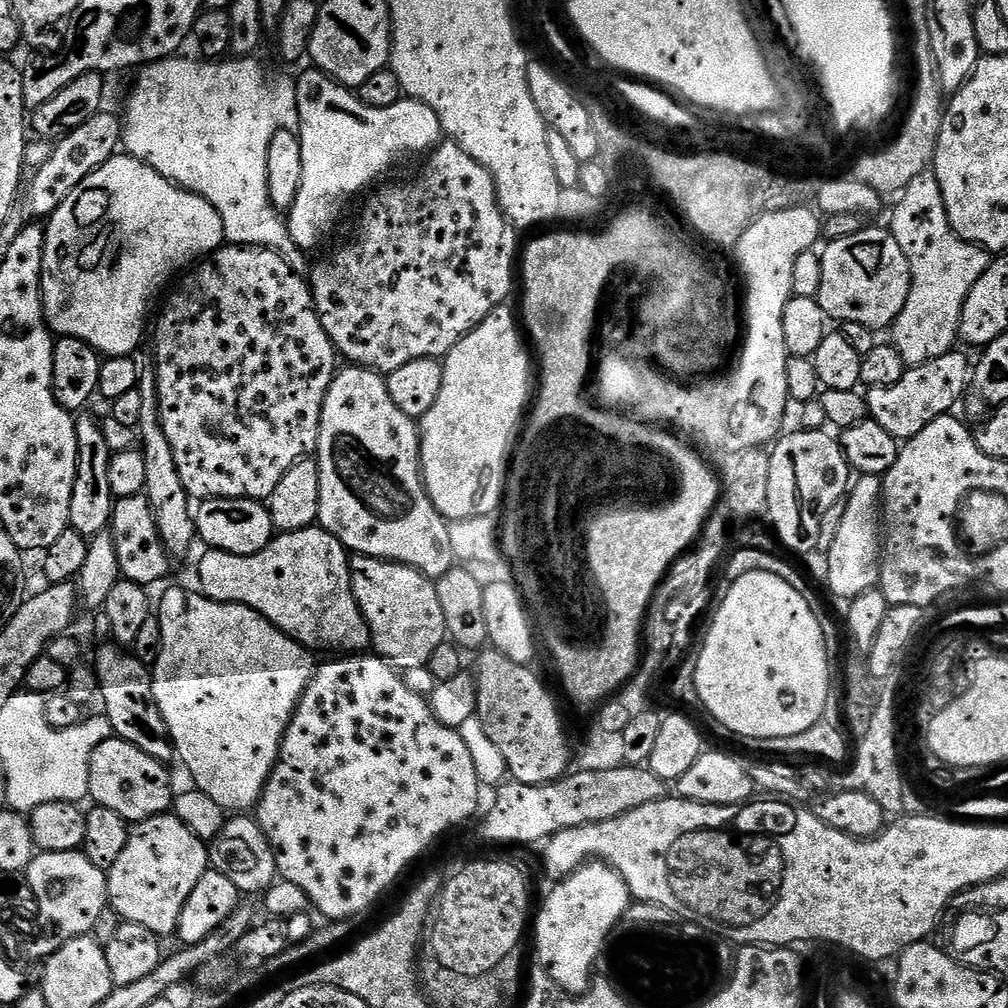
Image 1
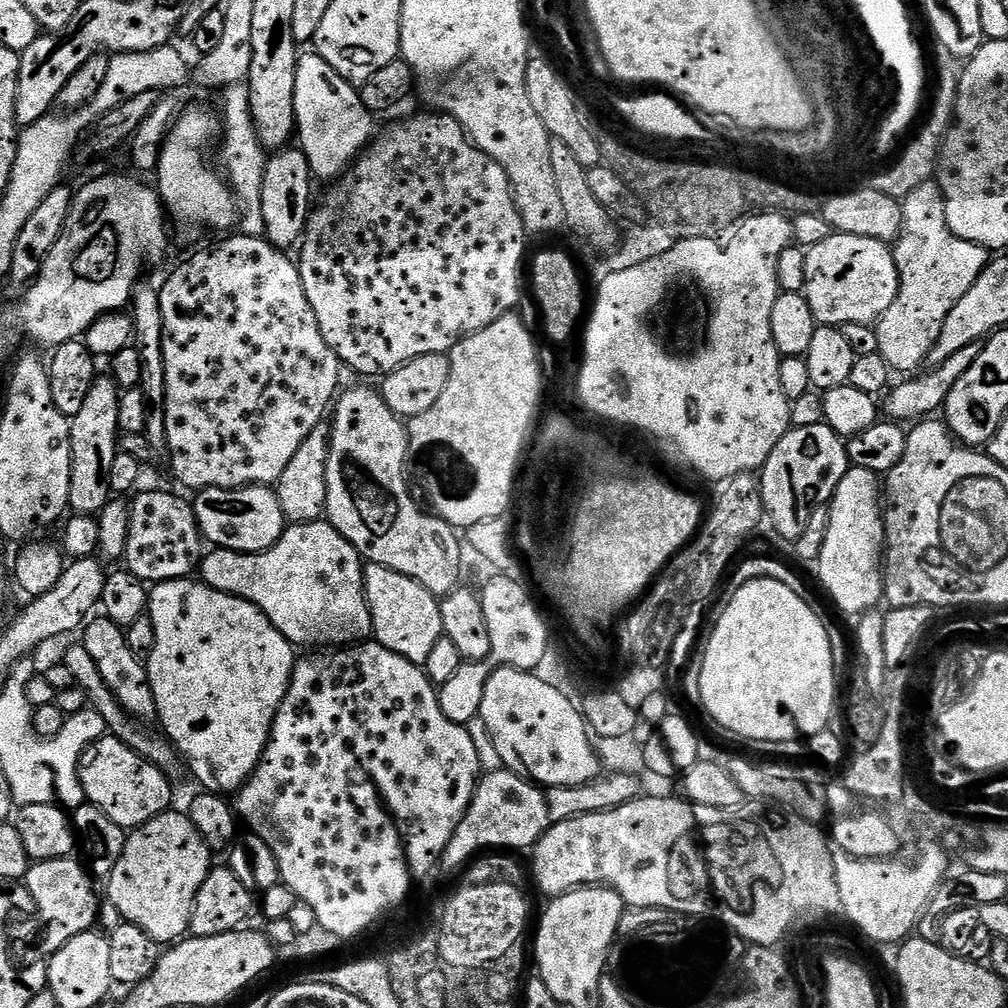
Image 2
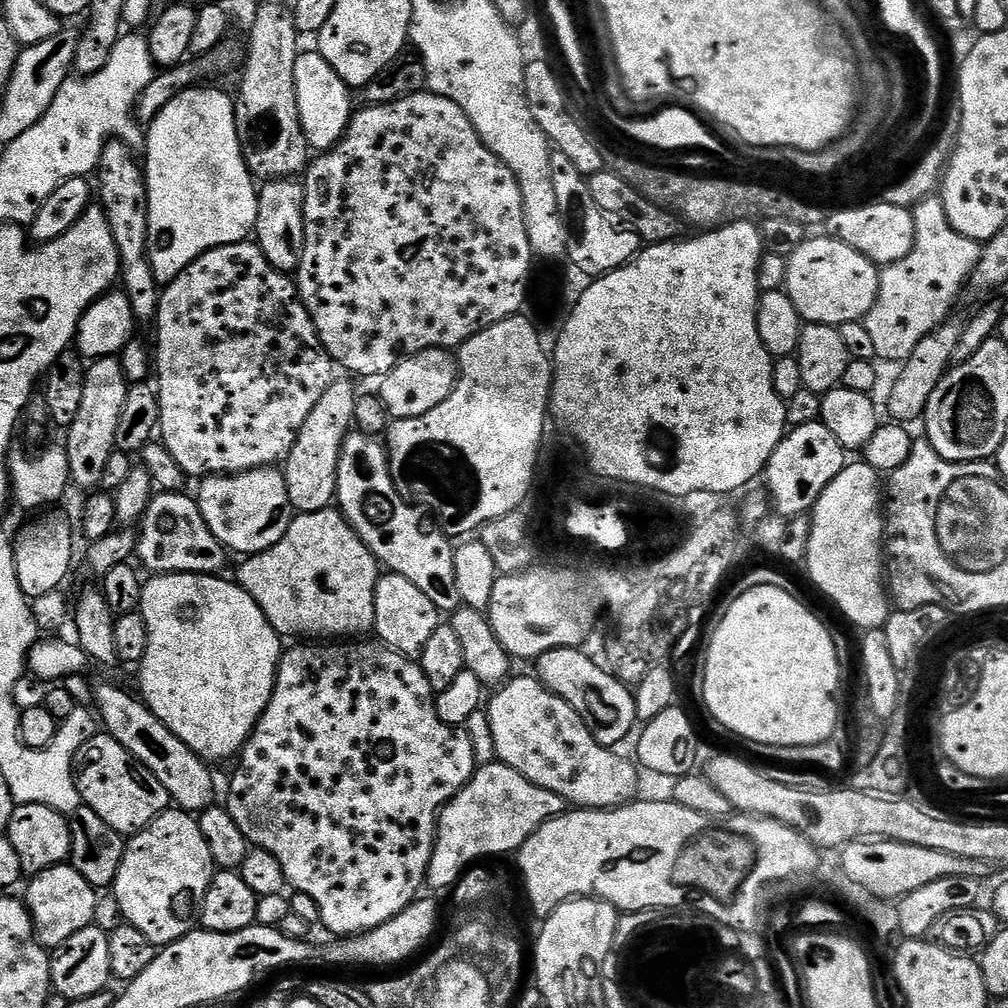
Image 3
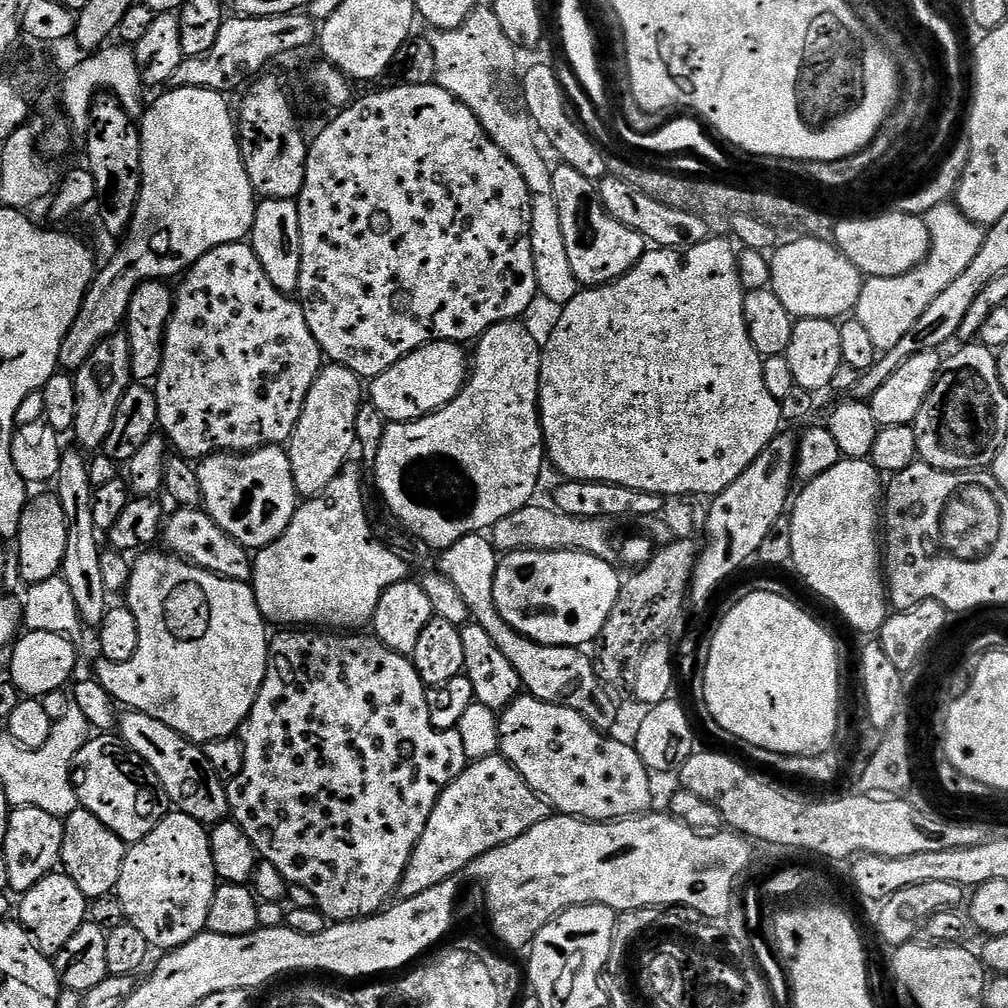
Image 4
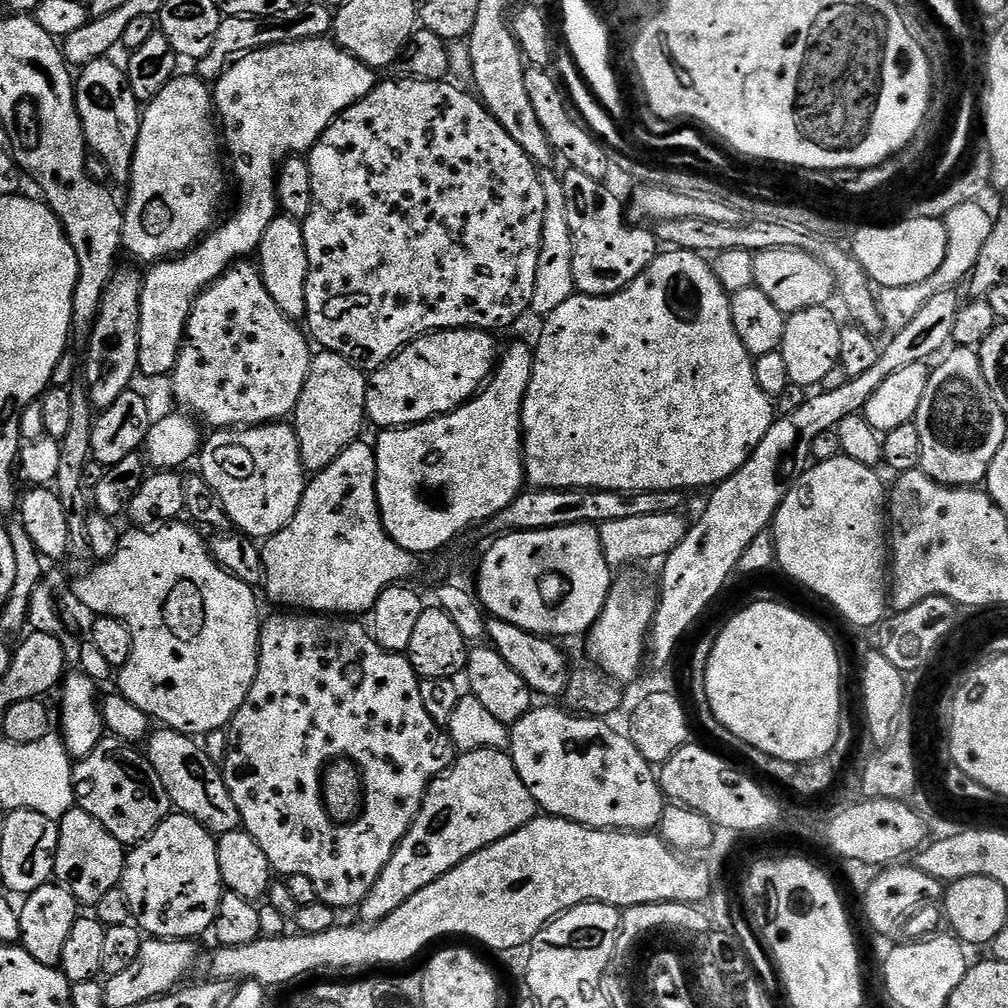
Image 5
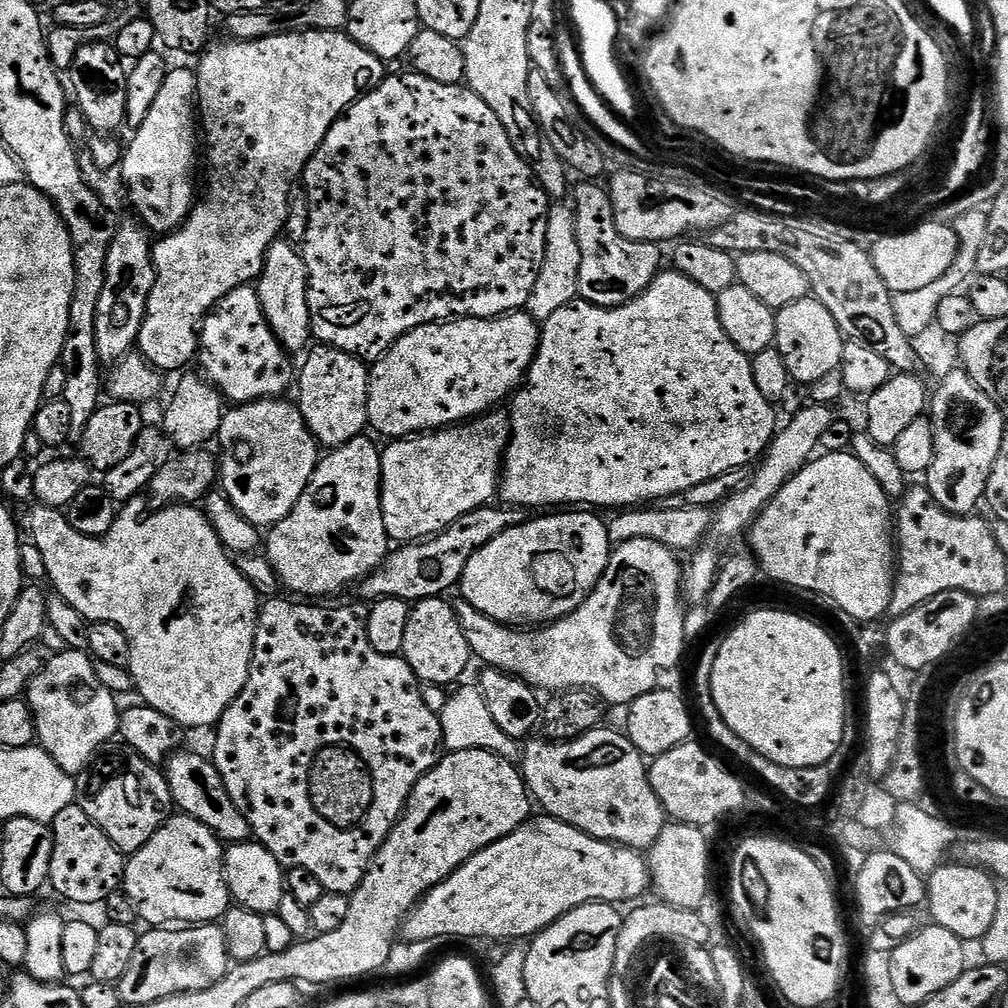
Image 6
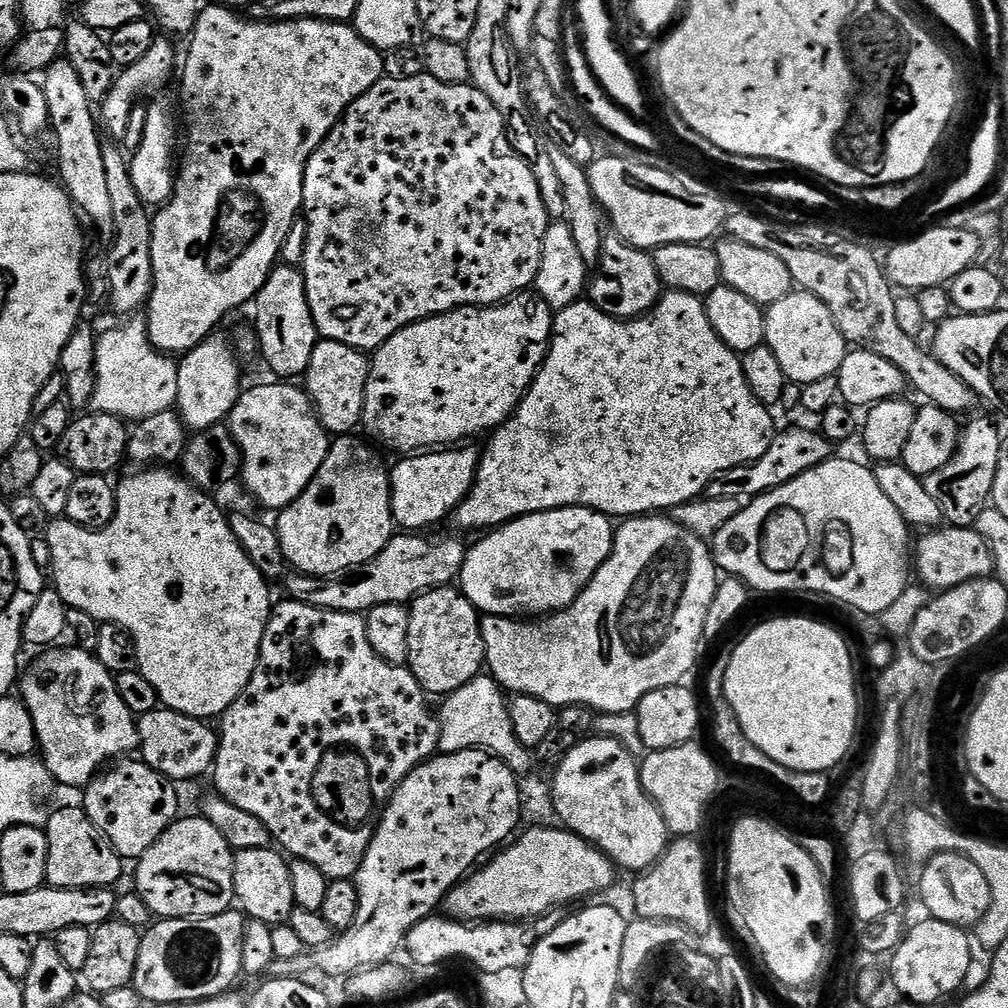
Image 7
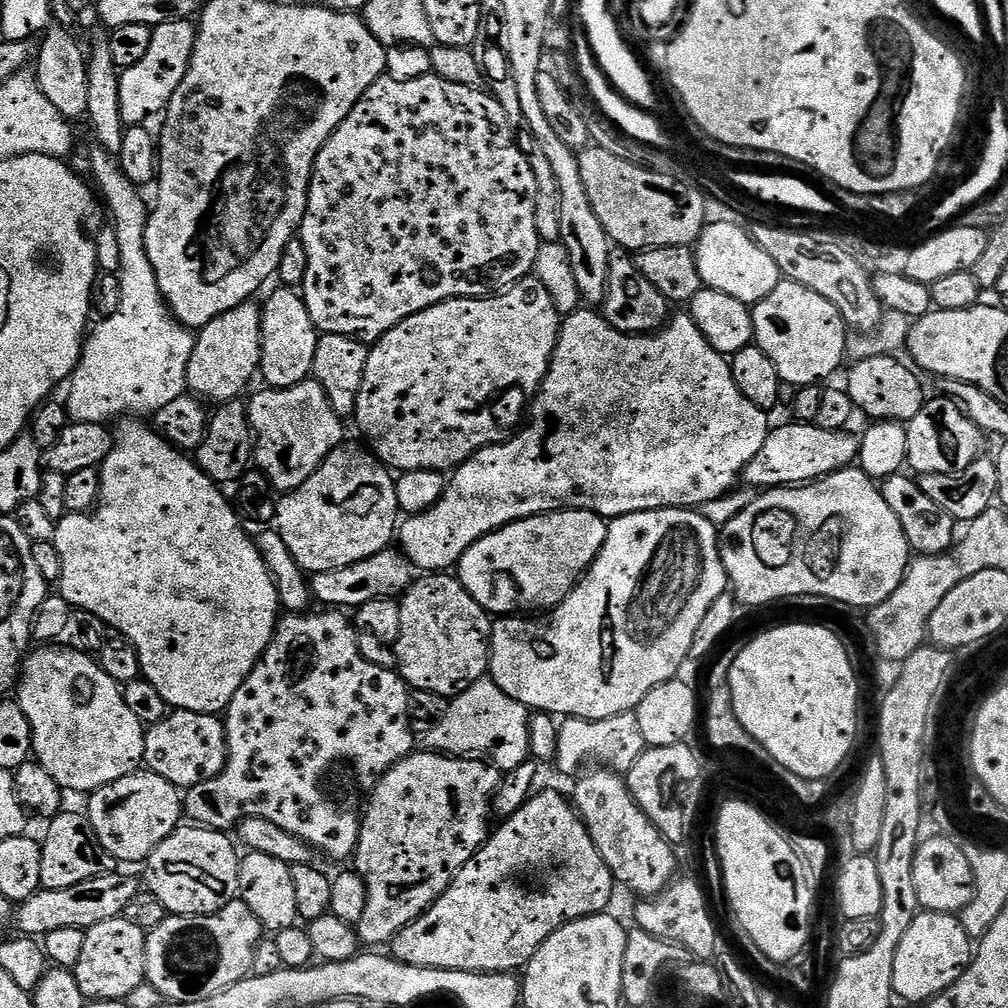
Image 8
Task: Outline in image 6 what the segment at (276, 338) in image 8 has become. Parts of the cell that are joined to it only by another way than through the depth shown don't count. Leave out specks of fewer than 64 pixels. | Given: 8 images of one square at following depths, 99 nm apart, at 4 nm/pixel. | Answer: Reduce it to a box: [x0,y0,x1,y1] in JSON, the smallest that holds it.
[255,239,313,353]

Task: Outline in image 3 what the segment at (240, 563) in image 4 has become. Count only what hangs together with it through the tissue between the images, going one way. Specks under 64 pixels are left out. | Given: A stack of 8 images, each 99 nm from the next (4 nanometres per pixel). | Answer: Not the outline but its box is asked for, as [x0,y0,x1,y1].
[136,491,229,574]

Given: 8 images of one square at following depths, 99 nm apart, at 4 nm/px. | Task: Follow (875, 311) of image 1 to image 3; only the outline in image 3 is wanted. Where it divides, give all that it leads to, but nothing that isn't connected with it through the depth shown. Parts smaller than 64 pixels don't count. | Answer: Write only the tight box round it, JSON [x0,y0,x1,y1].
[783,234,880,326]

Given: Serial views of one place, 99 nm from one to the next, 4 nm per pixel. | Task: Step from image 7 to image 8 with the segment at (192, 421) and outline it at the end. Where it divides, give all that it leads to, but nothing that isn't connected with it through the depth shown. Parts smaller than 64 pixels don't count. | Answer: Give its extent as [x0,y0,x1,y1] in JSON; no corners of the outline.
[187,302,262,406]

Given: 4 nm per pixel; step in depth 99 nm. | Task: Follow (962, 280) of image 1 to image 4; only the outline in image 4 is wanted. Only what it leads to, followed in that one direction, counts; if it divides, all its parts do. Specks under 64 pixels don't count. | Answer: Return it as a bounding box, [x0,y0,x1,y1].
[854,202,986,353]

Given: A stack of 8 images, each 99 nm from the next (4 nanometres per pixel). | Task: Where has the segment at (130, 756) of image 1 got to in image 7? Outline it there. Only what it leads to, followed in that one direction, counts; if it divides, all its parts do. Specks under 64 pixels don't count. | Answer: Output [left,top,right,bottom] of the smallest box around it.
[82,759,180,862]

